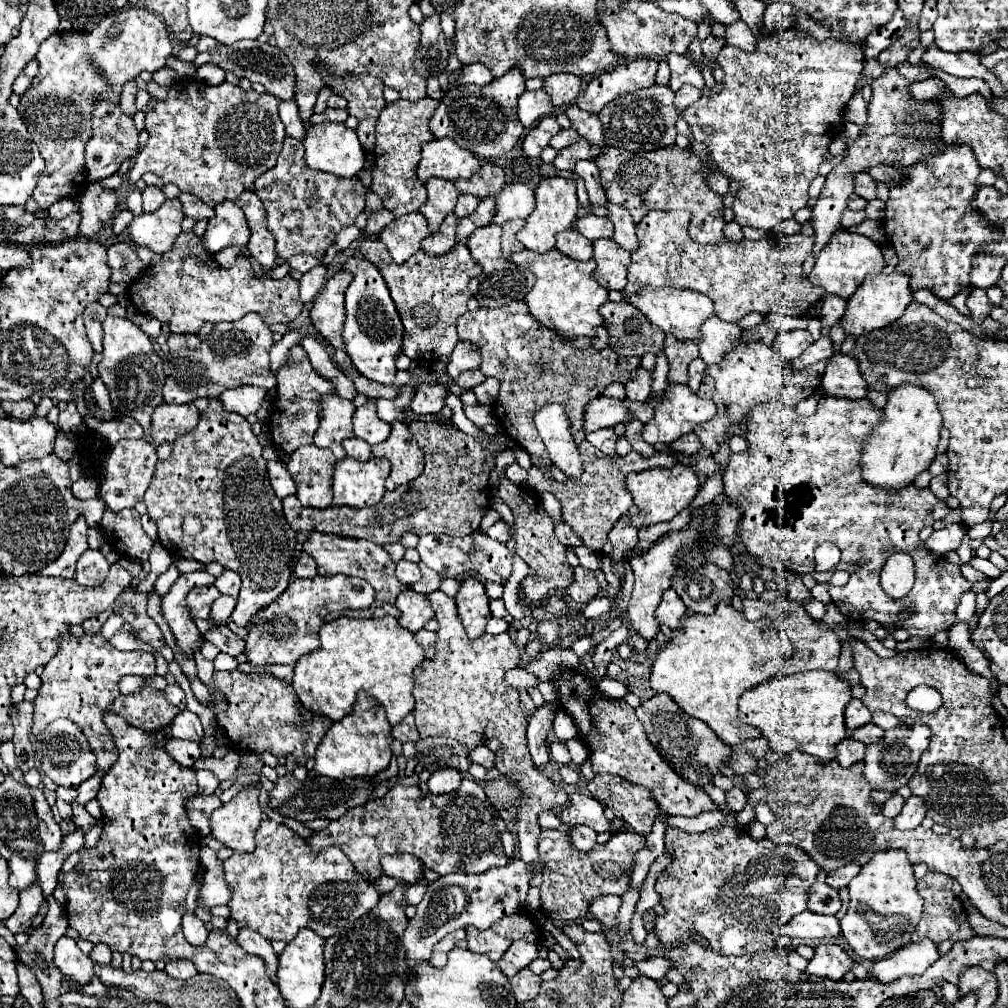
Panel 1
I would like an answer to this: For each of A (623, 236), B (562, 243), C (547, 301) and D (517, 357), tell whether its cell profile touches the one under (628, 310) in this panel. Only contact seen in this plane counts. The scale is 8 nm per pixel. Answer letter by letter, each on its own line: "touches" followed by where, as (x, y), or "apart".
A: apart
B: apart
C: touches (601, 313)
D: touches (622, 355)

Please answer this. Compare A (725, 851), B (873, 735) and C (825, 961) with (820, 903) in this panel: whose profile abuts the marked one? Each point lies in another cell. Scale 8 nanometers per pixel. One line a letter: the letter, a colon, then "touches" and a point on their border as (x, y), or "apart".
A: touches (807, 893)
B: apart
C: apart

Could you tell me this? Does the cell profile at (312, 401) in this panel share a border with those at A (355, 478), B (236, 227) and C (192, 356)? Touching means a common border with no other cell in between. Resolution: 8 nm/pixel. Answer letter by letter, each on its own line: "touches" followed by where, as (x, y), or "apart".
A: apart
B: apart
C: touches (276, 382)

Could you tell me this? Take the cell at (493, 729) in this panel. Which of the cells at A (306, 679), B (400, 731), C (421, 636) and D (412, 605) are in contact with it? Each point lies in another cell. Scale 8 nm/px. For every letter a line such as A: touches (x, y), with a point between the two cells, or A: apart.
A: touches (414, 685)
B: touches (415, 725)
C: touches (434, 647)
D: touches (431, 607)

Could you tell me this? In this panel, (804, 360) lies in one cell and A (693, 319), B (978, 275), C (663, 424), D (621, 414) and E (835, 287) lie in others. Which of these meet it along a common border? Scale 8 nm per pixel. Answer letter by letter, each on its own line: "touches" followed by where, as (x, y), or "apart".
A: apart
B: apart
C: apart
D: apart
E: apart

